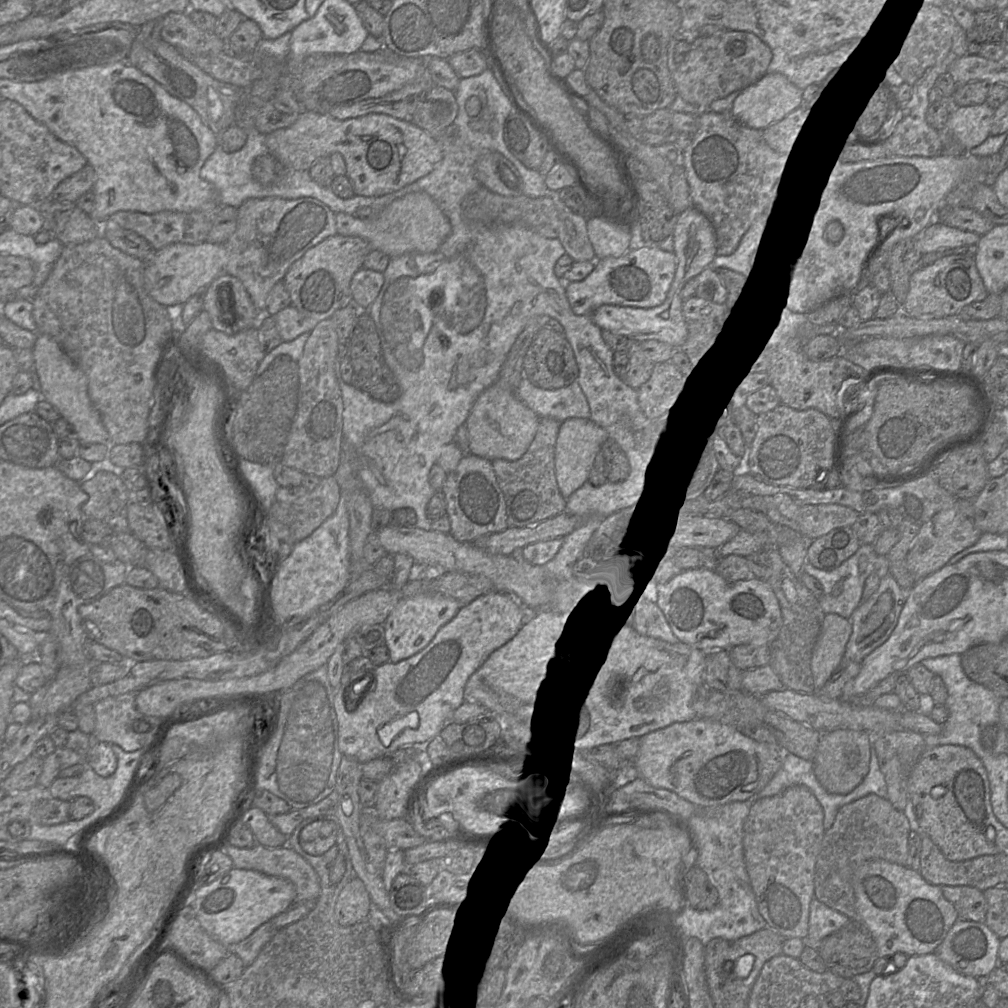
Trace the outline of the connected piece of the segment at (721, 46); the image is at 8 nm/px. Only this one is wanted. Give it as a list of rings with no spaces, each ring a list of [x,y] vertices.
[[[721,30],[716,34],[696,38],[684,61],[672,73],[676,91],[686,102],[709,110],[711,103],[737,90],[744,90],[767,74],[772,51],[750,32]]]

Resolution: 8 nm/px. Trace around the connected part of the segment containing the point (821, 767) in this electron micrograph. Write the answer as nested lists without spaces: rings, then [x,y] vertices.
[[[838,729],[822,733],[812,760],[819,783],[833,794],[848,794],[853,791],[869,772],[872,745],[872,735],[864,731]]]

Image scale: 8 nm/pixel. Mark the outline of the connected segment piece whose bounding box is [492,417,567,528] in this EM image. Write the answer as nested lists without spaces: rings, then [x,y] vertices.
[[[540,417],[536,435],[520,459],[492,461],[506,500],[508,524],[511,528],[536,525],[566,512],[567,499],[562,496],[555,475],[555,450],[561,423],[551,417]]]

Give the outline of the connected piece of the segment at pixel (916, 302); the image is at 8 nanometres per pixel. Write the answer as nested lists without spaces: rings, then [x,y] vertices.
[[[965,254],[949,255],[928,266],[919,268],[911,275],[909,291],[901,305],[901,312],[918,319],[957,315],[964,306],[982,301],[988,294],[977,270],[974,256]]]

